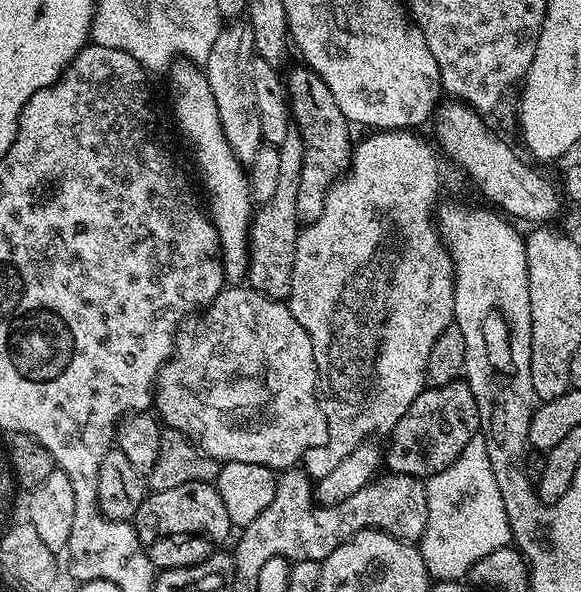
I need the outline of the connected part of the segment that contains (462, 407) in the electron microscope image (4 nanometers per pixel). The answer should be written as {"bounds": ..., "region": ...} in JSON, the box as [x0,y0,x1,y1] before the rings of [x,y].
{"bounds":[384,381,480,481],"region":[[[455,381],[446,387],[430,387],[418,394],[416,401],[393,431],[389,432],[390,448],[384,451],[384,467],[398,477],[409,477],[421,481],[429,480],[430,476],[438,475],[448,469],[464,453],[464,447],[475,442],[478,431],[480,413],[476,409],[476,401],[469,383]]]}

